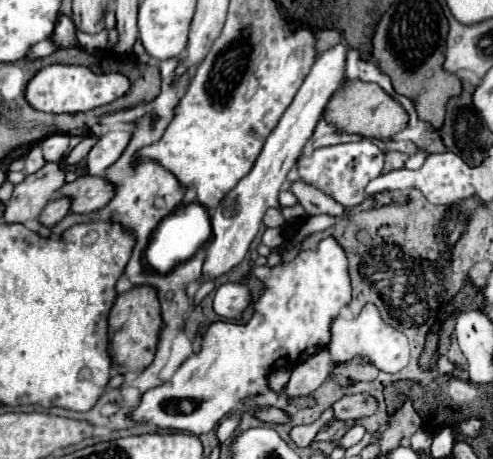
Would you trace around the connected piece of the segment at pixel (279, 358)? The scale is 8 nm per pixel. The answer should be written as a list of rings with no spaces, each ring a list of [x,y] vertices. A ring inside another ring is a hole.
[[[333,236],[319,242],[315,250],[303,250],[291,262],[279,262],[277,266],[255,266],[255,276],[261,280],[263,290],[253,302],[253,316],[245,324],[235,324],[229,320],[213,322],[205,336],[201,350],[191,354],[171,380],[151,388],[143,394],[139,408],[131,414],[135,422],[151,422],[159,428],[185,430],[191,434],[211,432],[219,420],[237,408],[245,398],[261,394],[269,388],[269,374],[281,368],[293,370],[297,364],[305,362],[313,352],[321,350],[331,342],[331,324],[341,314],[341,308],[351,302],[351,282],[347,270],[345,250],[337,244]]]

